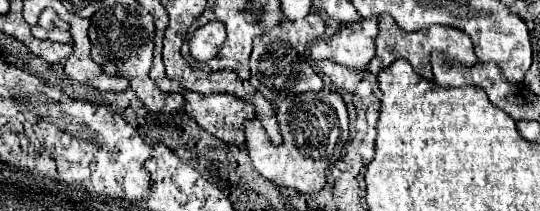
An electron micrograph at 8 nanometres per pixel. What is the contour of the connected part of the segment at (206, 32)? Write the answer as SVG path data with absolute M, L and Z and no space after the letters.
M220 21L206 23L188 41L190 55L192 55L192 59L196 63L208 63L210 59L214 59L218 55L218 51L224 45L224 41L226 41L224 23L220 23Z

